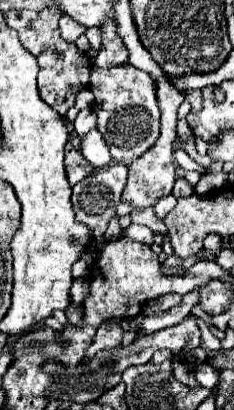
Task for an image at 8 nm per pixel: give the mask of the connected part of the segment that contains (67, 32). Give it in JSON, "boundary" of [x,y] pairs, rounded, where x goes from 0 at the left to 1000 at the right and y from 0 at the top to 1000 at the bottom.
{"boundary":[[[261,39],[261,49],[252,49],[252,73],[261,73],[269,98],[321,102],[346,83],[363,83],[372,68],[363,68],[355,59],[329,59],[329,49],[312,49],[303,39]]]}

